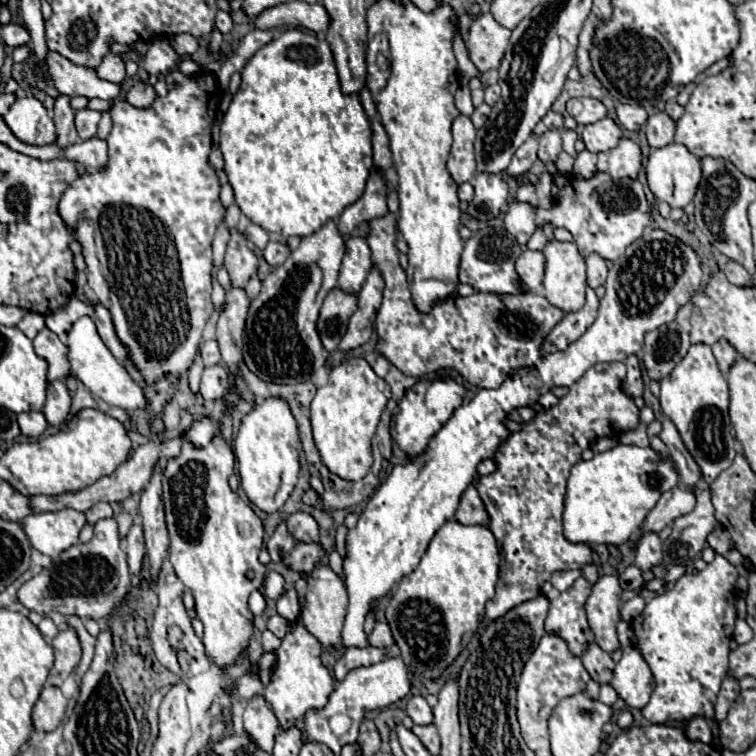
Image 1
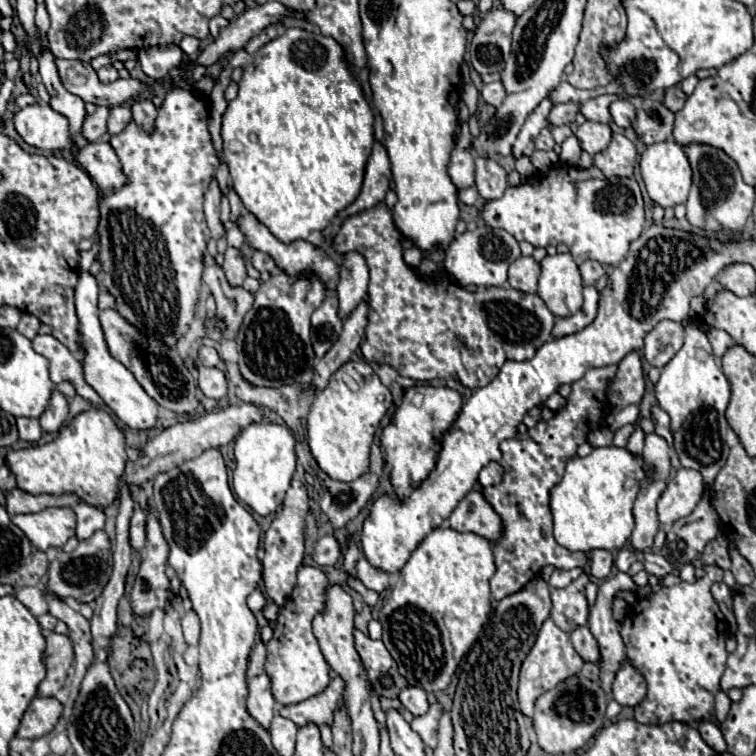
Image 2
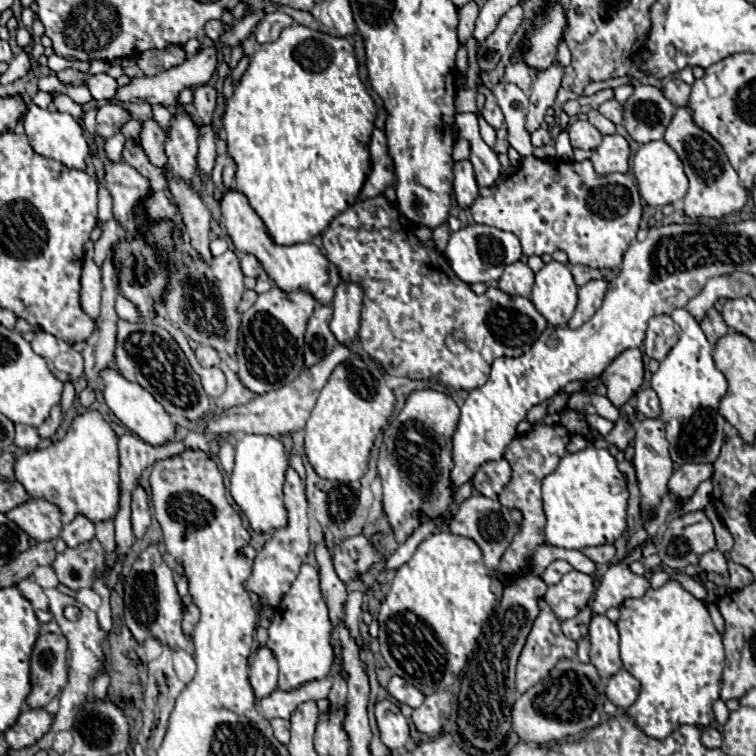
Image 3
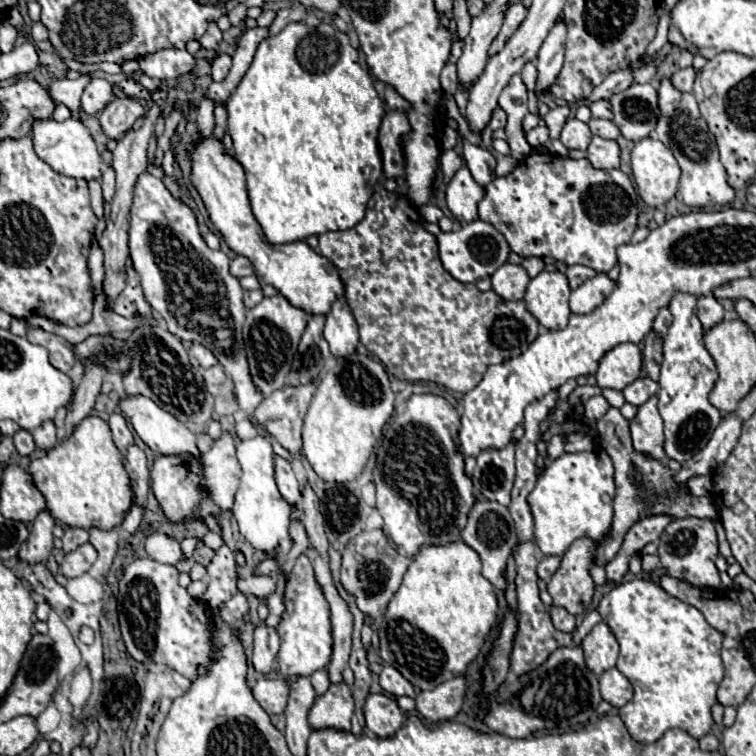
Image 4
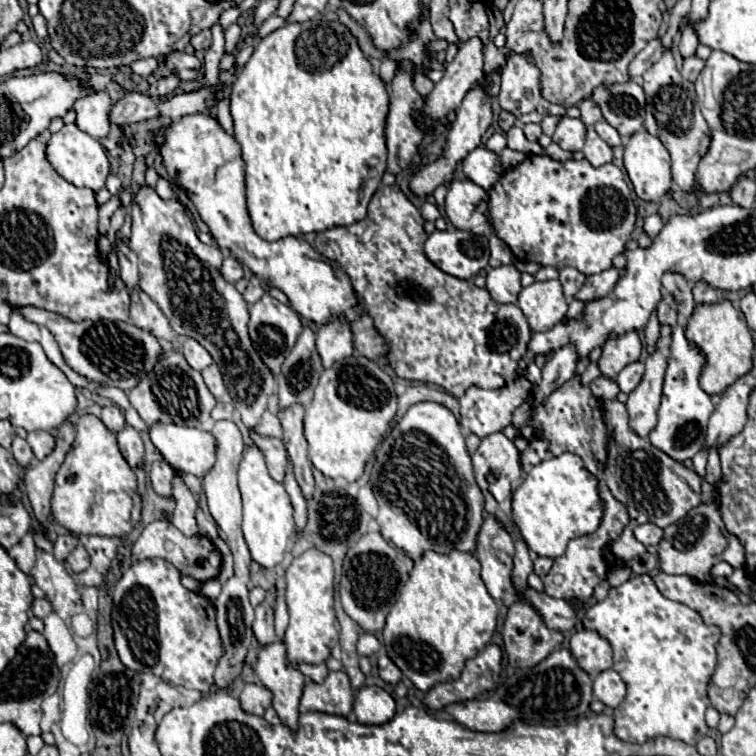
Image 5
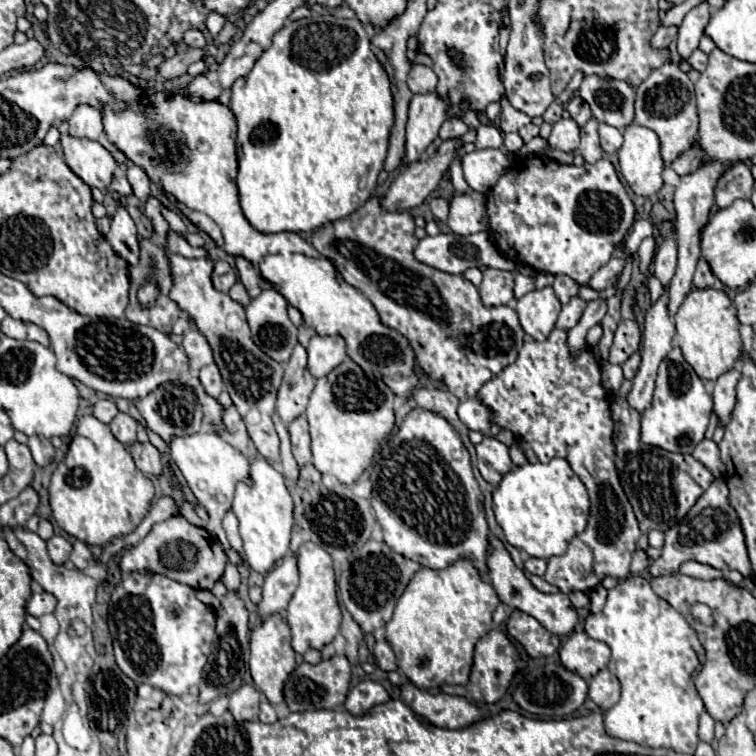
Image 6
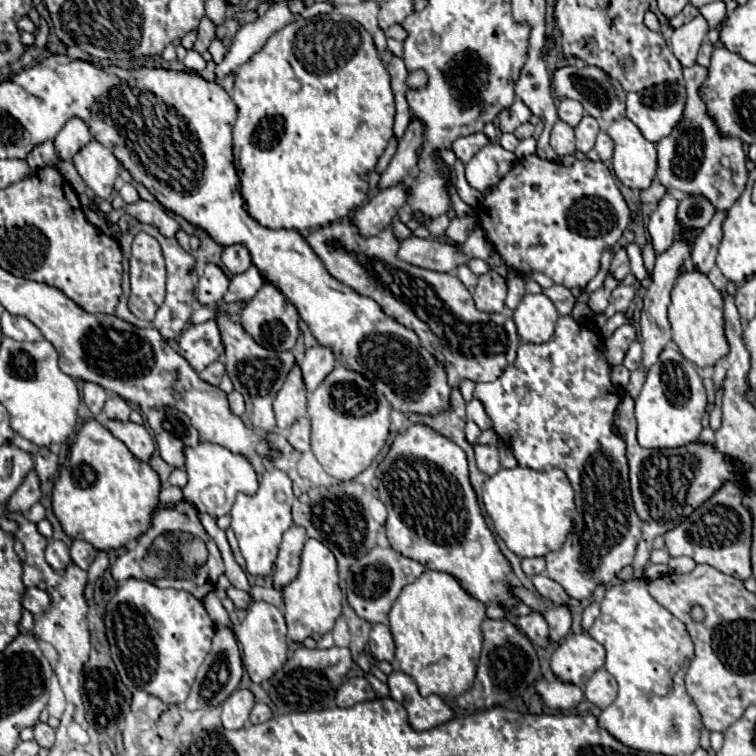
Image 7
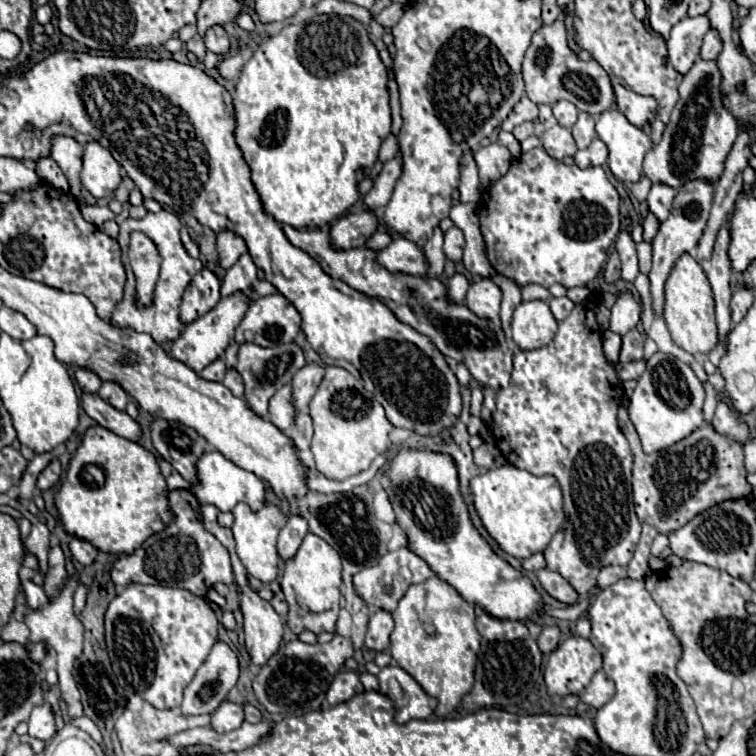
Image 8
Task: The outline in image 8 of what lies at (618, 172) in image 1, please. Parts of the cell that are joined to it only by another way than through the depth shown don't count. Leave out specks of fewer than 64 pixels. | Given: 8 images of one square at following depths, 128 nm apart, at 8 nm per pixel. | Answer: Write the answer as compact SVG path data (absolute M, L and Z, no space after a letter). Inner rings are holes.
M580 112L578 122L572 126L572 136L578 144L578 148L588 148L590 142L596 138L596 120L588 112Z

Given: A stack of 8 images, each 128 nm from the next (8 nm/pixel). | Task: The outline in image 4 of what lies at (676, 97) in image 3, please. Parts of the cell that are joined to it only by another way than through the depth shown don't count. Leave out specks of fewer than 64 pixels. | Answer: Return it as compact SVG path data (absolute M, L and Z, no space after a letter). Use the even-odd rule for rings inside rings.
M684 68L684 70L678 70L676 74L672 74L670 82L672 82L672 86L674 86L676 90L680 90L680 92L692 92L694 76L696 76L694 68Z

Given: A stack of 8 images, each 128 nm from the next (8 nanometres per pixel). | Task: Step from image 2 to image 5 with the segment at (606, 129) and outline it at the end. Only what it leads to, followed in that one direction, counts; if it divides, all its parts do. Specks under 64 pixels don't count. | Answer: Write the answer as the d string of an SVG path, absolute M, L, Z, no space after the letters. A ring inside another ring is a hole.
M564 116L564 118L560 120L560 124L556 126L556 132L554 132L552 140L554 140L560 148L564 148L564 150L568 150L568 152L582 150L584 140L586 140L586 126L584 126L582 120Z

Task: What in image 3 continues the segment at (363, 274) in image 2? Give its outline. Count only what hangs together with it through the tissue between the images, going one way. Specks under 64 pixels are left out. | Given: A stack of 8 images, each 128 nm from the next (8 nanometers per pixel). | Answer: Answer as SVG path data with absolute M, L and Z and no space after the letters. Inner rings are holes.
M340 282L334 296L334 316L330 320L330 330L340 344L352 346L360 328L360 308L362 308L362 286L358 282Z

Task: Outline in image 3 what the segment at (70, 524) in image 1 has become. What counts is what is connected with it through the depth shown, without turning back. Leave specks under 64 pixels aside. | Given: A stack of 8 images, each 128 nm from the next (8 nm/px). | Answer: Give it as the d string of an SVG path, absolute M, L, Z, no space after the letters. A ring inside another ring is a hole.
M40 498L10 510L6 516L12 522L16 522L36 542L56 540L62 532L60 508Z

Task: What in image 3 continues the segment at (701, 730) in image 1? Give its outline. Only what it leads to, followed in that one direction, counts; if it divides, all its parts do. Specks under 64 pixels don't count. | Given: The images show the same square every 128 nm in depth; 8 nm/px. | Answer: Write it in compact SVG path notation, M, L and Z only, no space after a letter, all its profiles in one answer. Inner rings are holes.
M704 728L702 730L702 744L708 748L720 748L722 746L722 734L716 728Z

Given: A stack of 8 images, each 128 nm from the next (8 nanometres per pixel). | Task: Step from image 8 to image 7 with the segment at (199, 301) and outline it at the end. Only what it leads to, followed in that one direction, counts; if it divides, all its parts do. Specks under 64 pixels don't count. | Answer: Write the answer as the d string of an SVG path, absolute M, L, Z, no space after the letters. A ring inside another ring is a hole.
M206 264L198 286L196 286L196 296L200 300L200 304L204 306L214 306L218 302L222 302L226 290L228 290L228 276L222 272L220 266L216 264Z

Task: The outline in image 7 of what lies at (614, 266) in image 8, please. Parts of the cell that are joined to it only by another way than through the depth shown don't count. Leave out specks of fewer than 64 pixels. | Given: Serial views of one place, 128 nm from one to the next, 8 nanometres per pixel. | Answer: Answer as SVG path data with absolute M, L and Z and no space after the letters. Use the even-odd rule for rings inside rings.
M608 276L608 278L604 280L604 286L598 288L598 290L594 290L594 292L588 296L588 302L586 302L586 304L590 306L592 314L602 314L602 312L606 310L610 292L612 292L616 286L618 286L618 280L614 280L614 278Z

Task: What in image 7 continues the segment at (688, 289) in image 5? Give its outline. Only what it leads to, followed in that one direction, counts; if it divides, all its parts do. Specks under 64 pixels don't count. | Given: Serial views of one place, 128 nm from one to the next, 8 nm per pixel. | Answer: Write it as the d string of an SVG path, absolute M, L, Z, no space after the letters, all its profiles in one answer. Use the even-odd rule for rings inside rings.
M666 194L650 216L648 230L650 230L650 238L652 238L656 256L664 254L674 244L676 210L678 210L678 200L672 194Z

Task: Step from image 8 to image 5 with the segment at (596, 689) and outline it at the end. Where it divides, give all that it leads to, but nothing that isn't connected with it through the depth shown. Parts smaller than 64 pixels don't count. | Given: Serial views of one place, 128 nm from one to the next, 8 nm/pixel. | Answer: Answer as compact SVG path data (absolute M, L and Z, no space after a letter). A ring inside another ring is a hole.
M610 668L596 676L594 680L594 696L610 708L616 708L626 698L624 680Z

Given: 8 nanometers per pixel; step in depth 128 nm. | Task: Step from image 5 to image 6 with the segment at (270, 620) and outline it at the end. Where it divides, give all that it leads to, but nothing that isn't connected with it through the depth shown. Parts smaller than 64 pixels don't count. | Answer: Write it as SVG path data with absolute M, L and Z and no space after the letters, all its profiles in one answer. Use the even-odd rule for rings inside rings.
M286 556L282 560L282 564L276 564L264 580L264 594L262 594L262 602L258 604L258 618L260 622L268 620L272 614L278 614L280 610L286 608L288 600L292 598L294 590L296 590L296 582L298 582L298 574L296 574L296 558L294 556Z

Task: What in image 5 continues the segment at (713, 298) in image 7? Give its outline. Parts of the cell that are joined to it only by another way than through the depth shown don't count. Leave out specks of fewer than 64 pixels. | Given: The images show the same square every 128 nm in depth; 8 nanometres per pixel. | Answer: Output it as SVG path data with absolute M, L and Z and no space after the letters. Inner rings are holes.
M718 302L712 306L696 306L694 314L686 324L686 338L692 340L704 352L708 364L704 374L700 376L700 386L706 394L722 394L732 382L746 376L752 370L752 354L754 354L754 340L752 332L746 324L746 318L740 310L736 310L730 302Z

